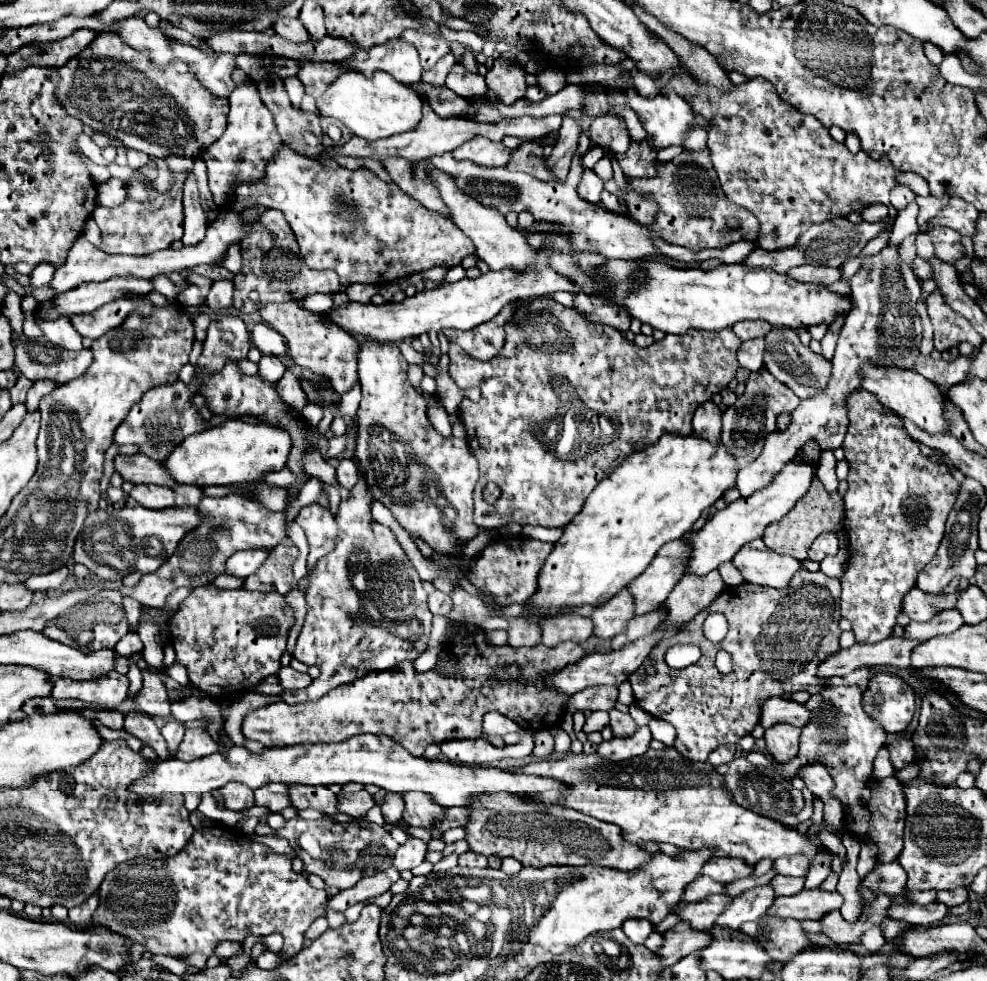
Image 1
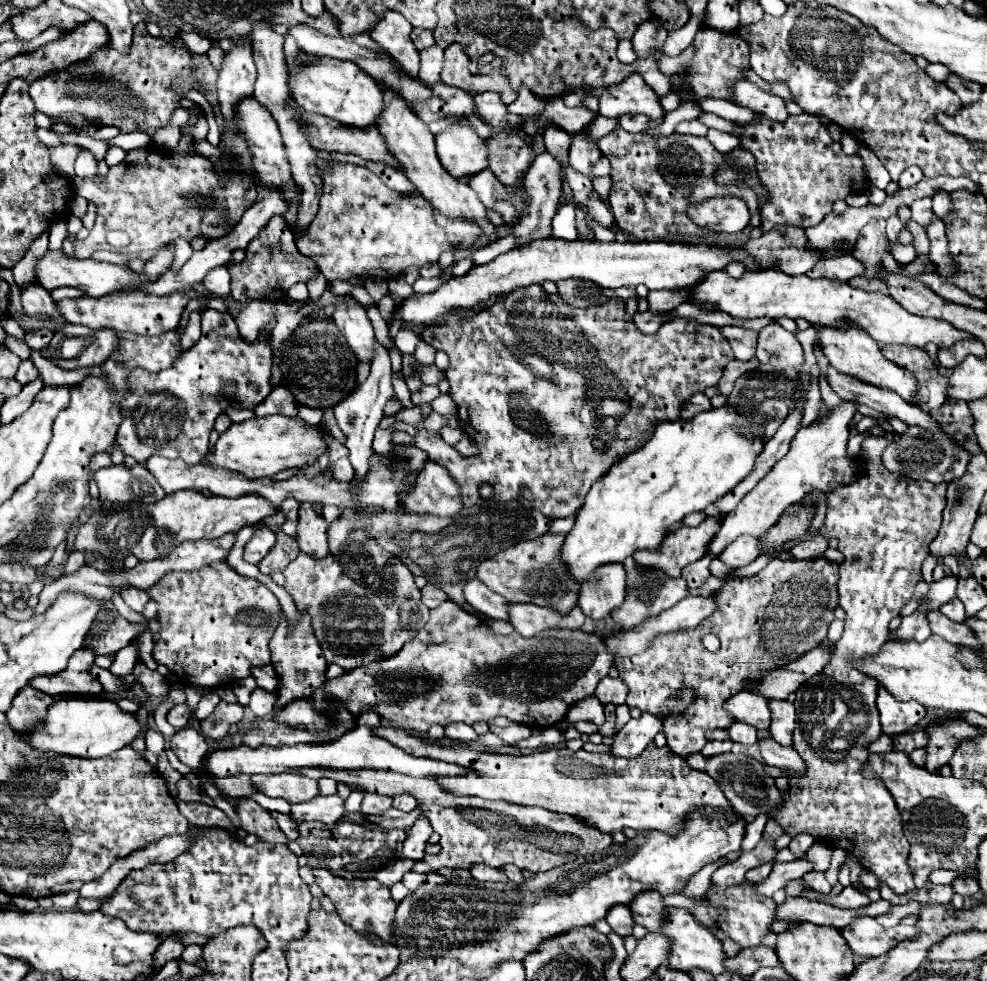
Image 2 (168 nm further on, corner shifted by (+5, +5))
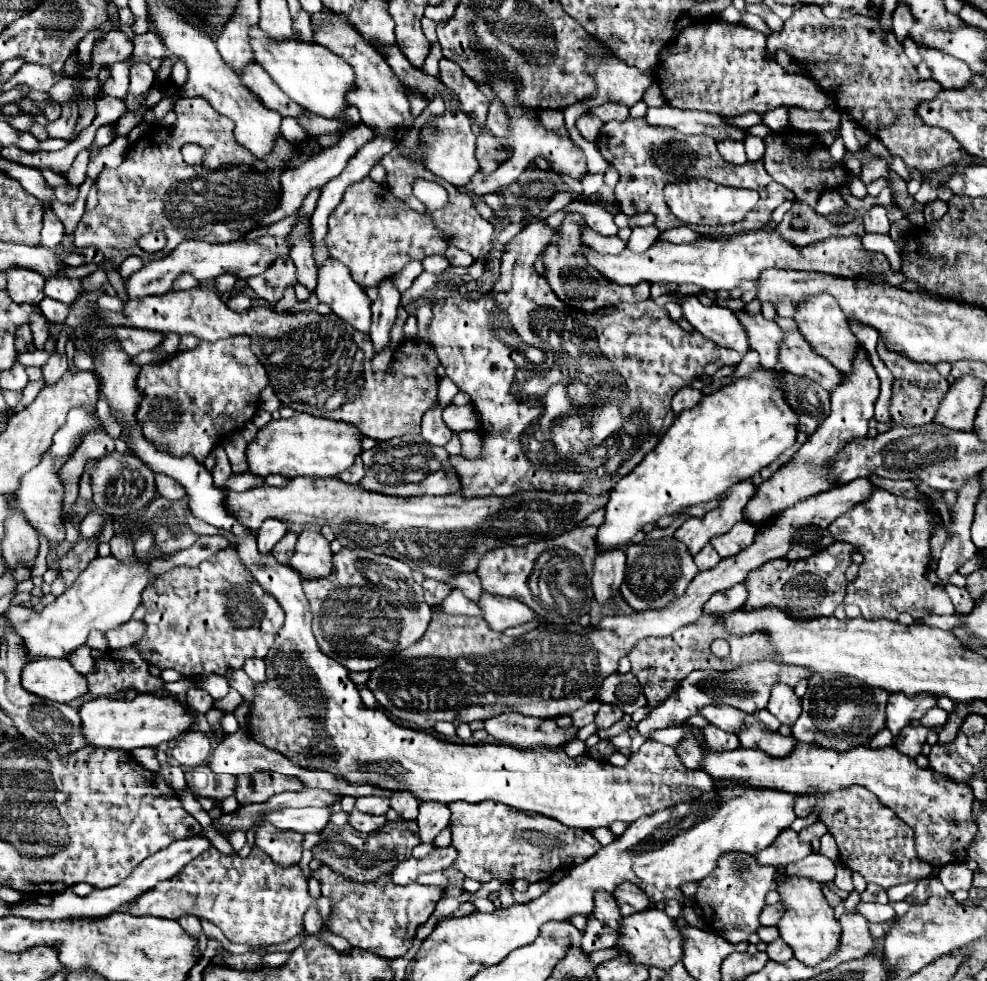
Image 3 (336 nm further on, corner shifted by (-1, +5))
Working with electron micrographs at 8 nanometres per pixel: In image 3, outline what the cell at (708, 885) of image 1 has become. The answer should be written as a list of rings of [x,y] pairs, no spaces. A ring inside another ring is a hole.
[[[784,828],[776,840],[764,848],[762,852],[758,852],[754,858],[758,864],[762,866],[784,866],[788,862],[794,862],[794,860],[802,860],[804,856],[808,856],[812,852],[810,844],[804,844],[798,840],[798,834],[790,828]]]

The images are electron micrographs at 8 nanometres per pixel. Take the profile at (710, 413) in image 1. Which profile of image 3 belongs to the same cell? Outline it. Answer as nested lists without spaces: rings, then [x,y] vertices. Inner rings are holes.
[[[682,388],[680,392],[676,392],[676,396],[672,398],[672,410],[674,414],[678,416],[680,412],[688,410],[688,408],[694,408],[702,402],[704,394],[700,390],[694,390],[694,388]]]

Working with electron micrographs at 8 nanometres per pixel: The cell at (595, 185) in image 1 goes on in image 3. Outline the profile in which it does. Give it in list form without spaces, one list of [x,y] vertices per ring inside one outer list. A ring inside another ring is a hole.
[[[584,114],[578,122],[576,122],[576,128],[580,130],[580,136],[588,142],[596,142],[596,136],[600,136],[600,120],[592,120],[592,116]]]

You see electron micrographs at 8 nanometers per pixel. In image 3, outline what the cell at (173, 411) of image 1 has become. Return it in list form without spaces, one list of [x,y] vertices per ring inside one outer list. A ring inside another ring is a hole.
[[[242,334],[216,342],[200,340],[194,350],[178,352],[160,364],[146,364],[140,368],[136,382],[142,400],[134,416],[136,422],[142,426],[144,438],[152,446],[160,448],[160,452],[166,452],[170,456],[194,456],[196,462],[202,464],[224,434],[242,428],[258,412],[260,392],[268,384],[268,374],[260,358],[252,352],[250,338]]]

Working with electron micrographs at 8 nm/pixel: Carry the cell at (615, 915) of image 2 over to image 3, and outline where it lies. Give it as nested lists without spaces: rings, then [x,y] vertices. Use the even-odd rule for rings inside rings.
[[[600,892],[600,896],[596,896],[596,912],[594,912],[594,916],[600,922],[608,924],[610,928],[620,930],[620,918],[622,918],[620,906],[618,906],[614,896],[608,896],[608,892]]]

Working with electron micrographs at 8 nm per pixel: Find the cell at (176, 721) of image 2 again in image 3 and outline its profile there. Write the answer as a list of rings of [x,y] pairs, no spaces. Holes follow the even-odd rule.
[[[190,688],[186,694],[186,706],[194,714],[206,714],[212,708],[212,702],[214,698],[200,688]]]

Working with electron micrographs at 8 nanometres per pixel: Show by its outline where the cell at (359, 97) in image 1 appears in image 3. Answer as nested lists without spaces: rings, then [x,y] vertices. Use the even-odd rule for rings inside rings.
[[[254,26],[250,32],[250,44],[256,62],[272,76],[272,80],[276,80],[280,88],[284,88],[284,94],[288,98],[302,104],[308,112],[324,118],[346,116],[346,110],[350,108],[348,94],[350,90],[354,90],[356,76],[352,66],[344,62],[344,58],[316,42],[296,42],[296,38],[272,42],[268,40],[268,36],[264,36],[264,32],[260,32],[258,26]]]

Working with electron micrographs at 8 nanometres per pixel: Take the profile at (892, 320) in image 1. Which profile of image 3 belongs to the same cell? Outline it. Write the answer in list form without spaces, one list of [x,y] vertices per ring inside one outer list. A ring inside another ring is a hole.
[[[874,206],[863,215],[866,232],[876,232],[876,234],[888,234],[890,230],[890,221],[887,217],[887,211],[884,206]]]

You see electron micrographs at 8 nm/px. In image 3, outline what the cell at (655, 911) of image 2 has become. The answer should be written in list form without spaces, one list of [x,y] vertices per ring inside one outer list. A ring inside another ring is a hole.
[[[628,882],[622,884],[620,888],[616,888],[614,898],[616,898],[618,904],[620,904],[622,916],[628,916],[628,914],[634,914],[634,912],[640,912],[640,910],[650,908],[650,898],[648,898],[648,894],[646,894],[642,888],[638,888],[638,886],[634,886],[634,884],[628,884]]]

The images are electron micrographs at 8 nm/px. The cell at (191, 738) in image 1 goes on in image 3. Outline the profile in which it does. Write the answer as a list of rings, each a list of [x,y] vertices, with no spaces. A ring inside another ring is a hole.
[[[188,730],[176,740],[176,746],[172,748],[172,758],[184,768],[196,768],[210,758],[210,752],[210,738],[200,730]]]

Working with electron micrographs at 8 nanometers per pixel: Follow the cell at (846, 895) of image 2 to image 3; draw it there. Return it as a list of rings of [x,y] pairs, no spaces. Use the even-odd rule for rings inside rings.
[[[858,902],[858,912],[868,918],[870,922],[884,922],[894,918],[894,910],[888,904],[876,904],[876,902]]]

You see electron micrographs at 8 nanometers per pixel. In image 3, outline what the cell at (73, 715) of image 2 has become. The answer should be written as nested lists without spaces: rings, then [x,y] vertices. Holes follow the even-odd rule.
[[[138,694],[132,702],[94,698],[78,708],[78,716],[82,722],[82,736],[92,748],[112,748],[126,752],[140,746],[156,748],[160,742],[172,740],[178,732],[190,730],[194,724],[194,716],[182,704],[156,694]]]

